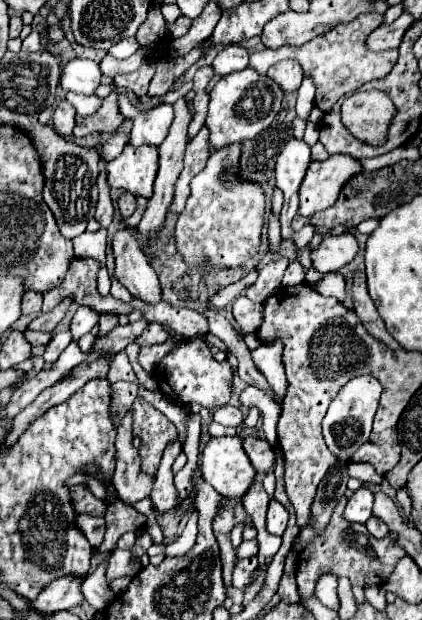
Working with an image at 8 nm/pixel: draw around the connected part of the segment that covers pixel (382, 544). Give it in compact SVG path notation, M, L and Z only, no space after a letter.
M346 496L338 502L332 520L328 524L328 528L324 530L322 536L318 536L308 548L306 552L302 552L302 556L298 558L298 570L296 570L296 582L298 582L298 592L302 598L302 604L306 604L308 598L314 596L314 588L316 582L322 574L334 574L336 578L346 576L350 580L352 586L360 586L360 588L368 588L368 586L380 586L388 580L388 576L394 572L396 562L406 554L402 552L402 548L392 540L392 538L374 538L370 536L370 532L366 530L366 526L358 524L360 530L354 528L354 524L350 524L344 518L344 506L346 506Z

